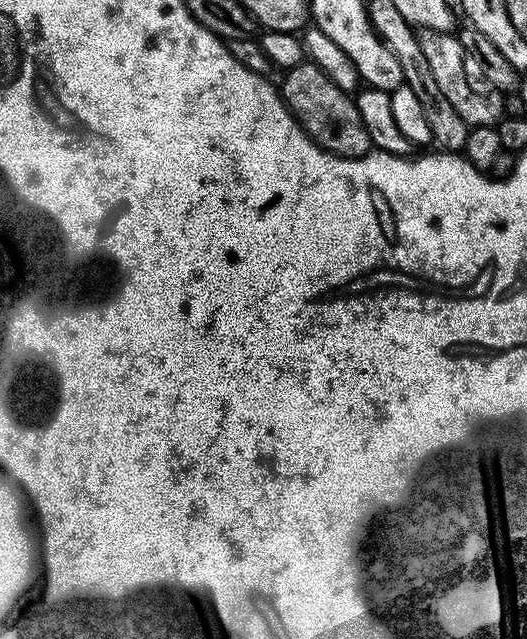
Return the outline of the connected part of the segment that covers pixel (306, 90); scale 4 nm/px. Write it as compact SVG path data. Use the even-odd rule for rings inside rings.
M302 62L288 69L279 83L279 91L291 114L301 124L301 129L317 143L336 156L359 158L368 156L373 143L367 134L367 126L363 126L363 118L357 109L356 99L344 92L335 82L327 78L327 74L318 64Z

